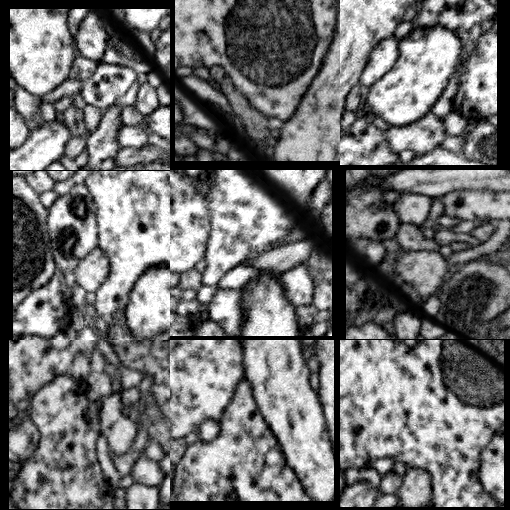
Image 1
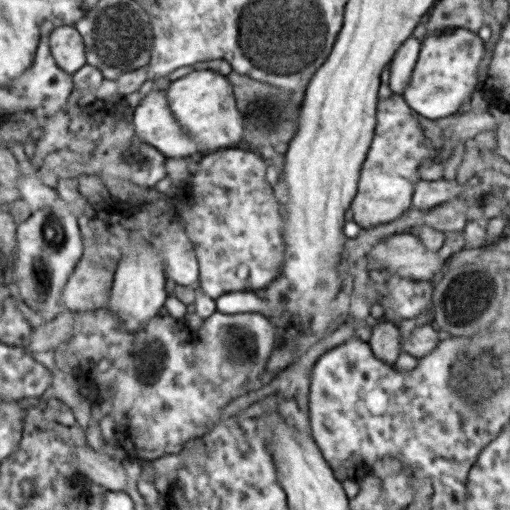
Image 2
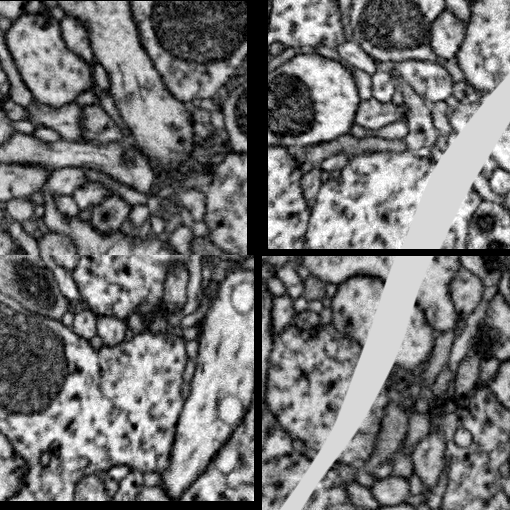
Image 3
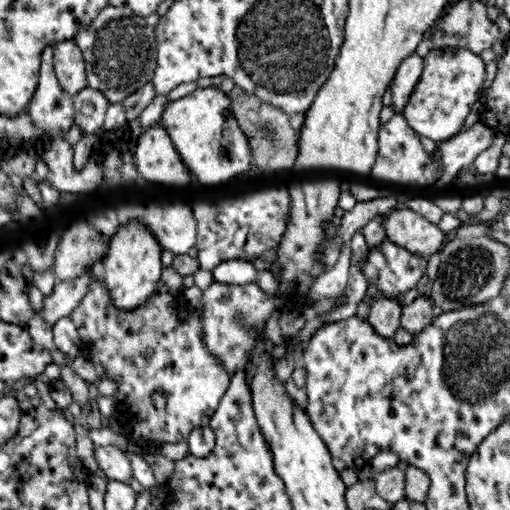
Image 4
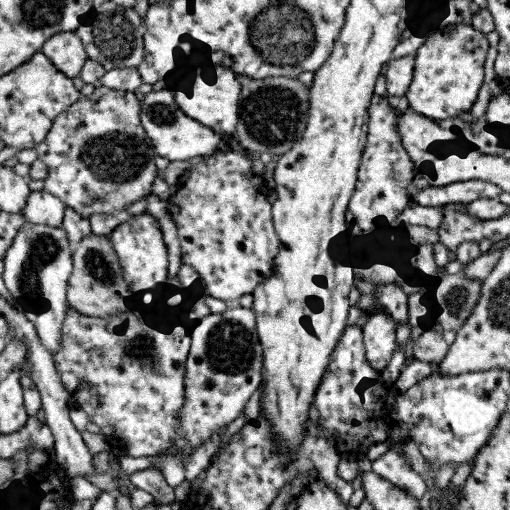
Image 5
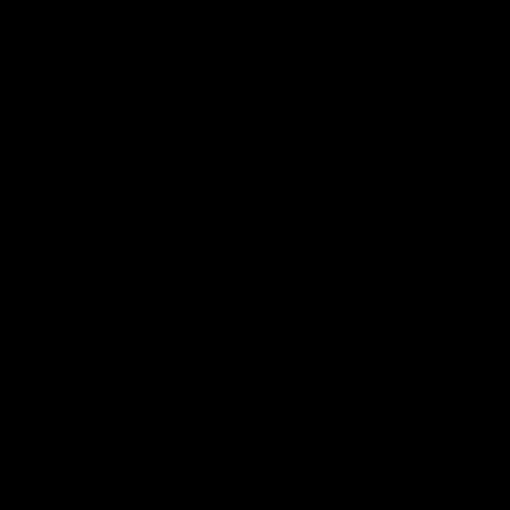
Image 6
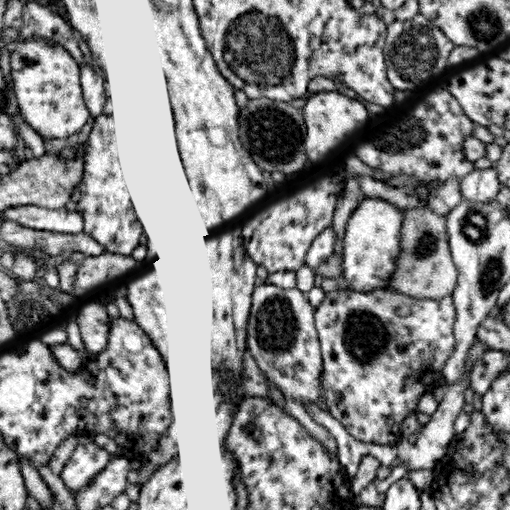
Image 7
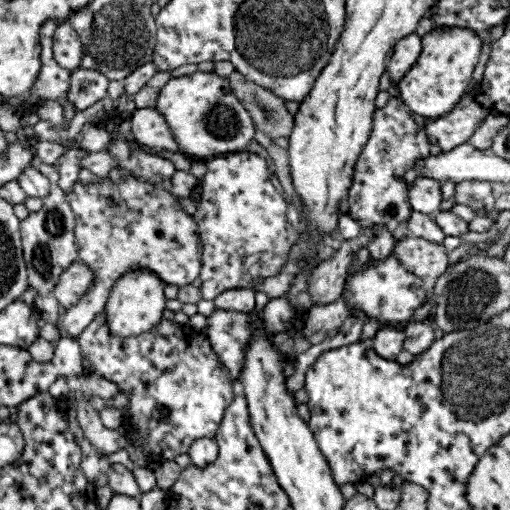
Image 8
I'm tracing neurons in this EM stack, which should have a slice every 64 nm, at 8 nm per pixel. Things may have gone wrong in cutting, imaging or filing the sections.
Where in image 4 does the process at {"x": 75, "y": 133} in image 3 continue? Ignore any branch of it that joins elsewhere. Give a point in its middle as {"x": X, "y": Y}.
{"x": 457, "y": 154}

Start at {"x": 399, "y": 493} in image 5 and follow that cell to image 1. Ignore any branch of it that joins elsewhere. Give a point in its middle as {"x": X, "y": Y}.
{"x": 359, "y": 497}

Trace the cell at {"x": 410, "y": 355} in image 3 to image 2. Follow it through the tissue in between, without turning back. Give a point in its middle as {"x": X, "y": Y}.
{"x": 139, "y": 292}

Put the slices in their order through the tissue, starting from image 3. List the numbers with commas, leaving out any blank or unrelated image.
3, 1, 8, 4, 2, 7, 5

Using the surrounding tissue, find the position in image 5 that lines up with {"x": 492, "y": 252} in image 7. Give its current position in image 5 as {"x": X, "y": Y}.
{"x": 33, "y": 268}

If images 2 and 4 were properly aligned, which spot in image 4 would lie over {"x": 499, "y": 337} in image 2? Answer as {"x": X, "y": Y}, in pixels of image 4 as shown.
{"x": 497, "y": 315}

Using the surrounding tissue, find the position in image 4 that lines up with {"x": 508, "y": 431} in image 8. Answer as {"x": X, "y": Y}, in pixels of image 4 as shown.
{"x": 507, "y": 419}

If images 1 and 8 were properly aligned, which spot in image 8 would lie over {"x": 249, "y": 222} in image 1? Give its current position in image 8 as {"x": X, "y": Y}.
{"x": 241, "y": 245}

